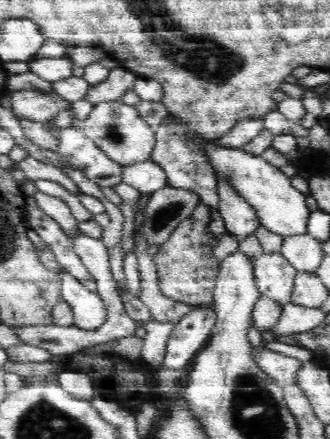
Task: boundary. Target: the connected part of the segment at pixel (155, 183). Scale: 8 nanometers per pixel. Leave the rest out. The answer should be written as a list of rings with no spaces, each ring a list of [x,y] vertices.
[[[151,160],[124,167],[122,169],[122,182],[131,185],[141,194],[149,196],[168,187],[168,179],[163,168]]]

